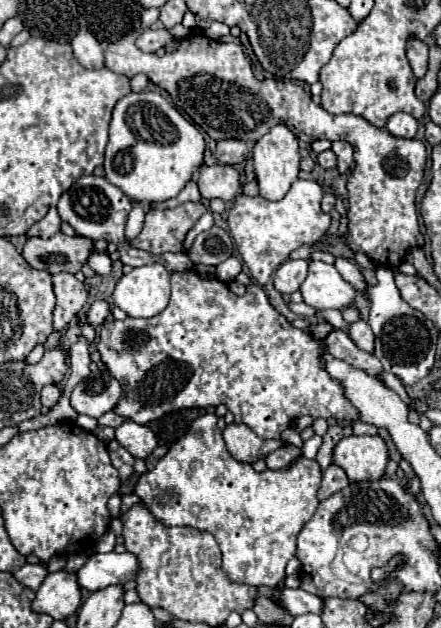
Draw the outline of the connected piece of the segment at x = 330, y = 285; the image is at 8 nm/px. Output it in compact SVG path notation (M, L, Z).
M322 260L310 262L310 270L300 286L300 292L304 296L304 302L316 310L342 310L356 296L356 290L340 276L336 266Z

